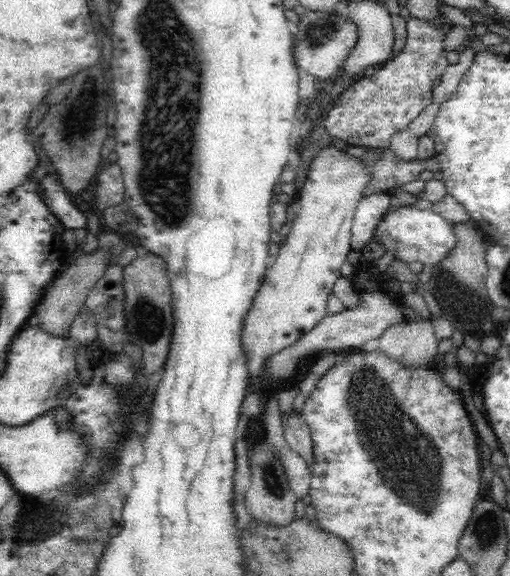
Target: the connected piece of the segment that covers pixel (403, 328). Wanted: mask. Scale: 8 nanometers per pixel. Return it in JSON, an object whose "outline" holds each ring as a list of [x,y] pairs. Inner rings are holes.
{"outline":[[[430,319],[390,326],[378,340],[380,351],[406,367],[433,366],[439,342]]]}

